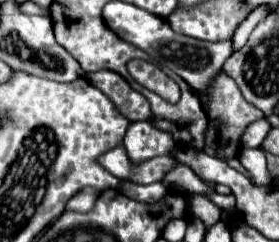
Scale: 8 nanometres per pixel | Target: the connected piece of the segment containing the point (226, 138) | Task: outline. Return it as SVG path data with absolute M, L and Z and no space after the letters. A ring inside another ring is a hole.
M223 71L211 89L209 119L221 121L221 155L223 159L239 153L239 135L243 129L261 119L263 113L247 103L237 89L237 83Z

